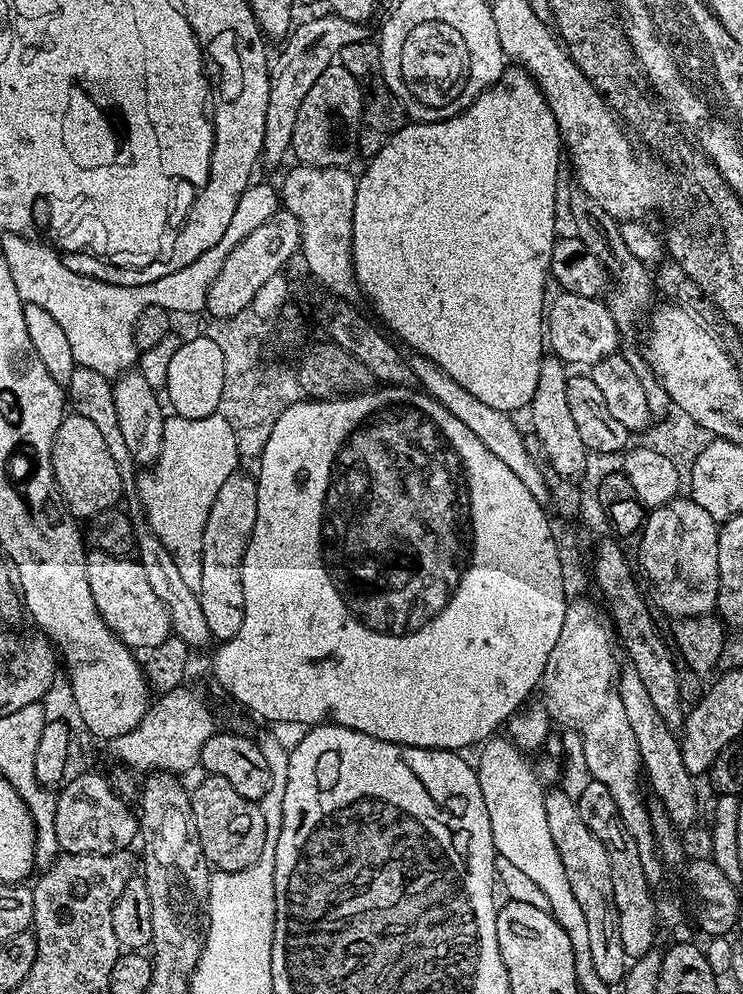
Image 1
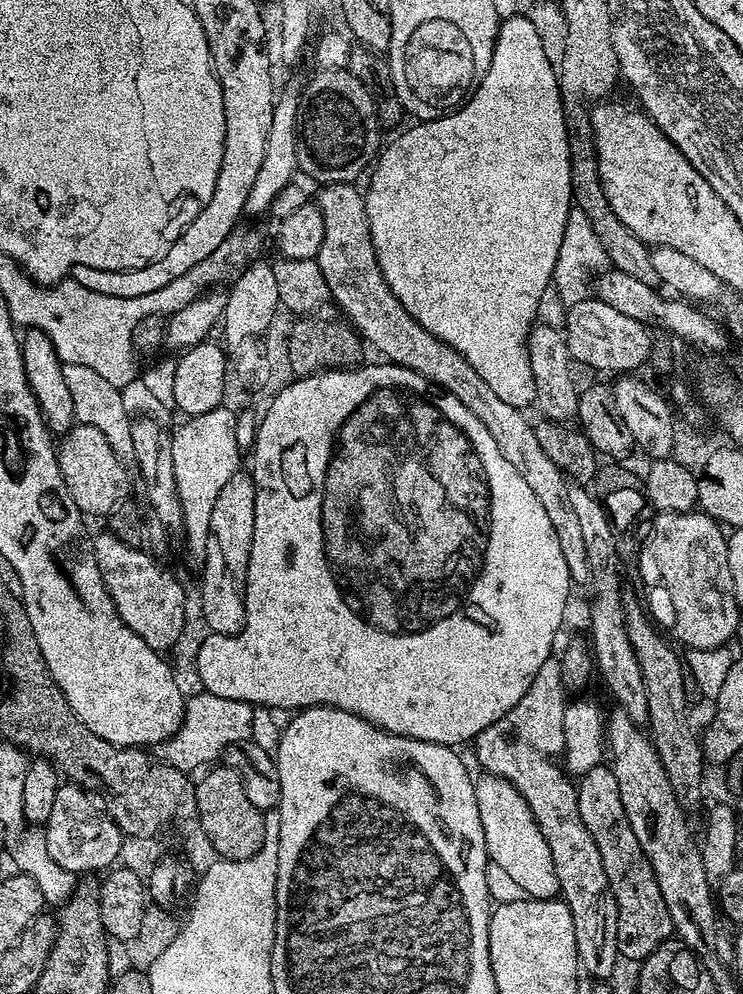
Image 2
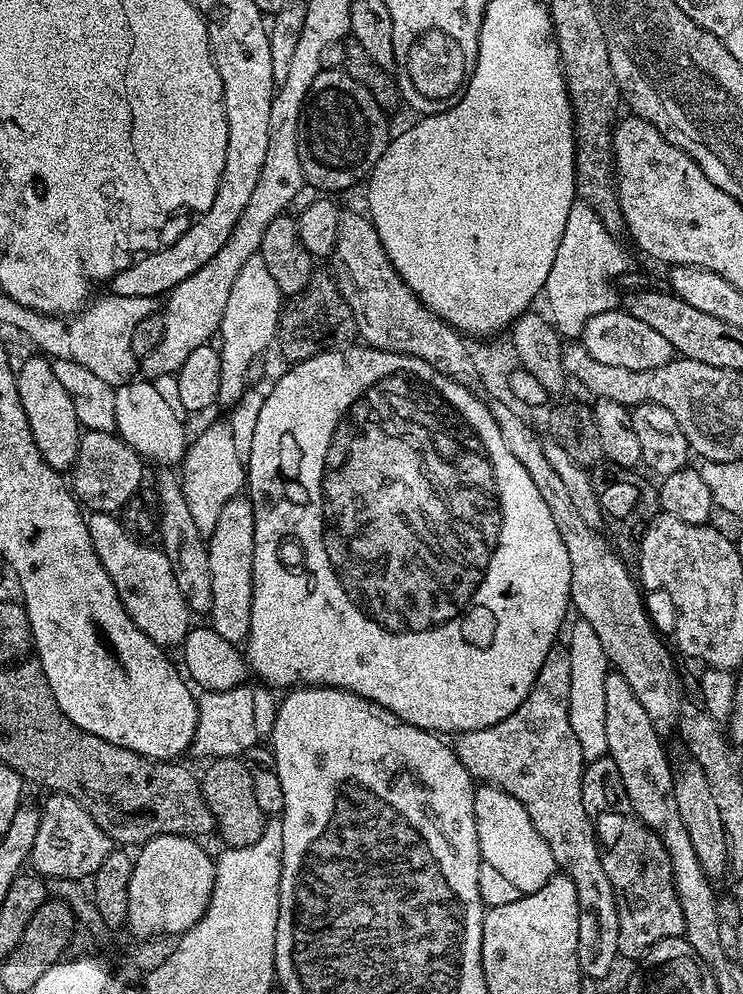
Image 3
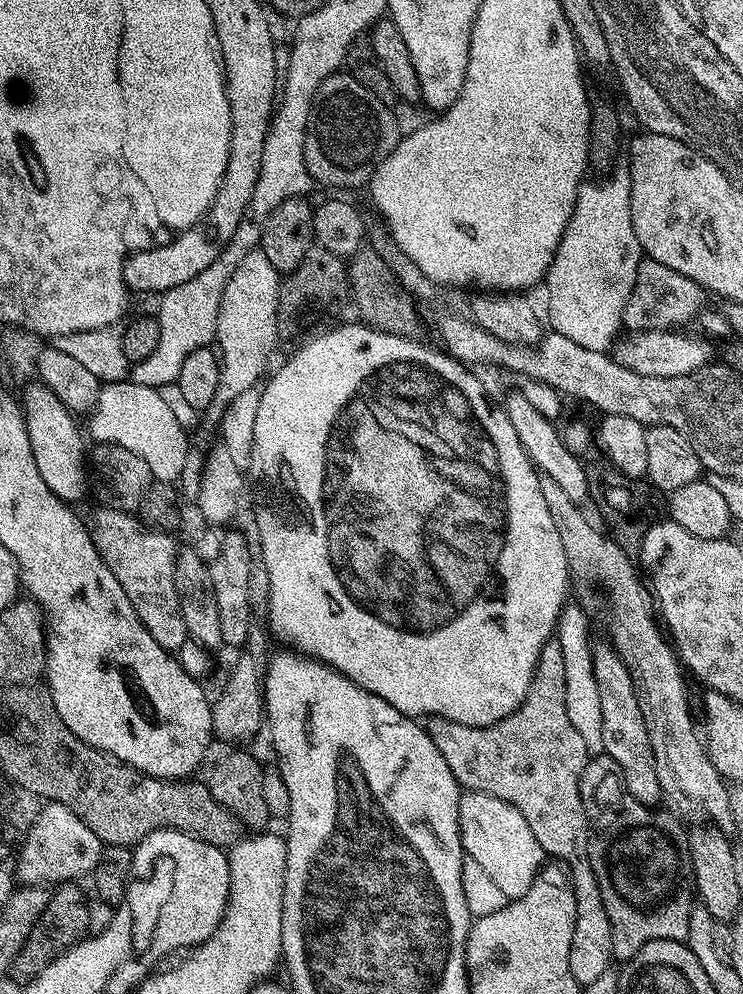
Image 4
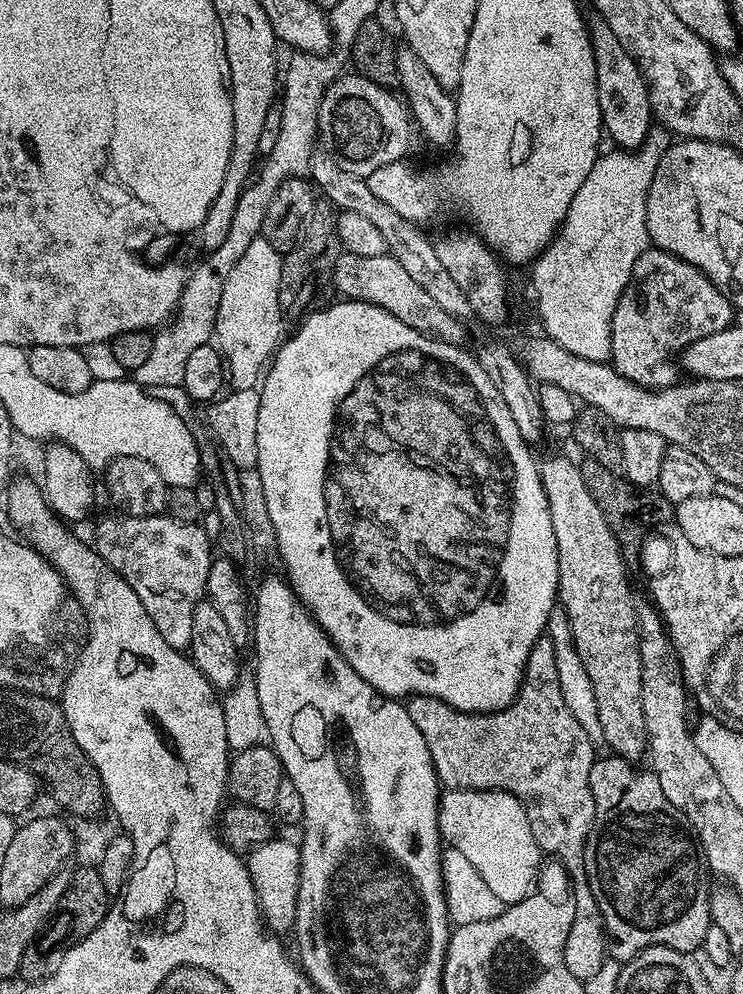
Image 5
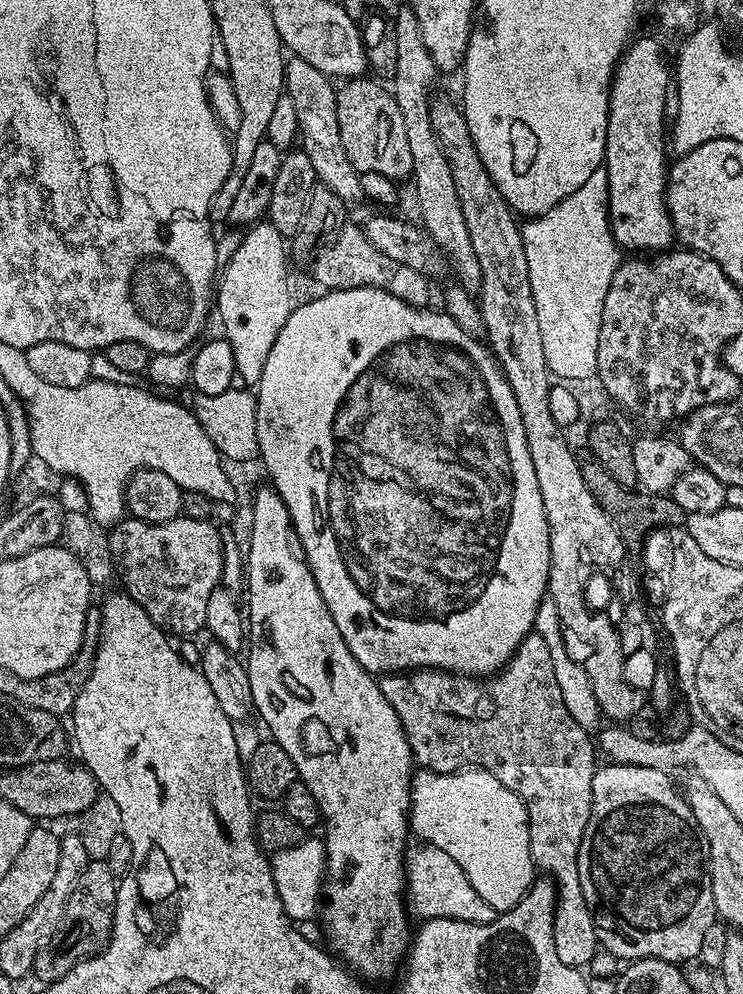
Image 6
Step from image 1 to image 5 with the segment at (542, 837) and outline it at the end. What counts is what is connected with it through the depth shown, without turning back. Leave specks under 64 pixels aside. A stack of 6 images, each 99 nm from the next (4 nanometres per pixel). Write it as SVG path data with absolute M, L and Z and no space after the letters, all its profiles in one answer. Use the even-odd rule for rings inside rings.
M475 788L445 791L440 798L440 834L447 847L458 849L474 865L474 870L482 874L482 882L490 886L495 896L502 898L504 905L522 902L522 898L533 891L542 867L542 853L534 842L534 834L530 834L526 810L511 792L477 792Z

